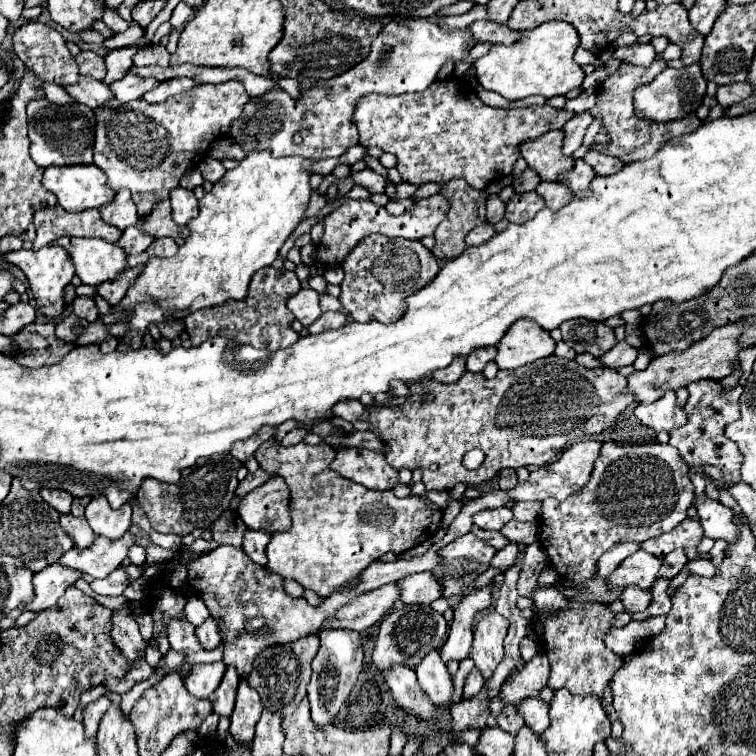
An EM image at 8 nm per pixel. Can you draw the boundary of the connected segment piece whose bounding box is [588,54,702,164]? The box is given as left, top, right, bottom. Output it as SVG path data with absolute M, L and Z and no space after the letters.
M656 54L654 62L648 68L622 62L620 68L596 88L598 102L596 102L594 108L590 108L590 114L594 118L602 120L602 128L606 128L606 132L610 136L610 144L606 144L606 148L598 148L598 144L592 142L588 146L590 150L598 150L598 152L604 152L604 154L616 156L616 158L620 158L622 162L628 164L628 162L644 160L644 158L652 156L658 150L658 146L664 144L666 140L670 140L674 136L680 136L680 134L694 132L702 124L702 120L694 112L690 116L682 118L682 120L670 120L670 124L654 124L652 120L642 120L642 118L636 116L636 112L634 112L634 88L638 88L642 84L650 84L650 80L654 80L654 76L658 72L662 72L664 68L668 68L668 60L664 60L662 54Z

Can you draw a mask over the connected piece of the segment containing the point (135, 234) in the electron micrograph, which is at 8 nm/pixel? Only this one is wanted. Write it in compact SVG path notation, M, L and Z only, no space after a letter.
M130 226L122 232L122 238L118 240L118 246L124 248L126 254L140 254L150 246L152 240L154 240L154 236L142 232L138 226Z

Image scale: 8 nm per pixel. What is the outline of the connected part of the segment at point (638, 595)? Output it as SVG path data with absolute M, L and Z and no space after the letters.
M626 586L620 600L630 612L644 612L652 604L652 592L642 590L638 586Z

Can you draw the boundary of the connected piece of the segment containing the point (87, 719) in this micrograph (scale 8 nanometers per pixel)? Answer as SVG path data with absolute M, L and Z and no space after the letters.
M100 696L98 700L90 702L84 708L84 726L86 726L86 736L96 736L98 732L98 722L104 716L106 708L110 706L110 700L106 696Z

